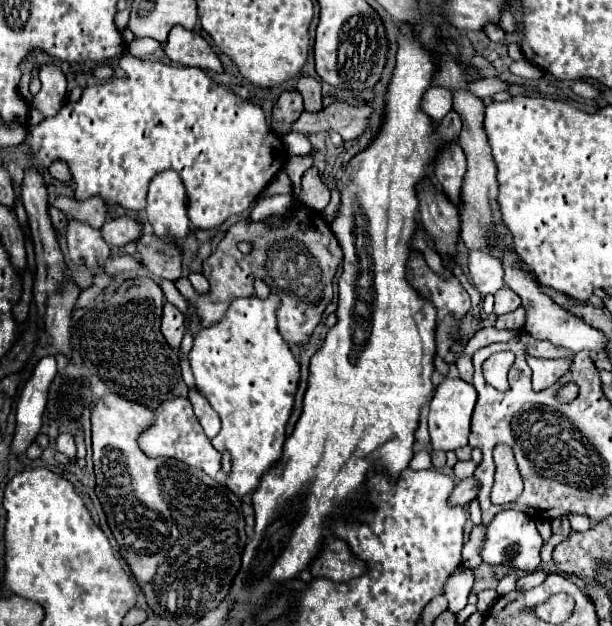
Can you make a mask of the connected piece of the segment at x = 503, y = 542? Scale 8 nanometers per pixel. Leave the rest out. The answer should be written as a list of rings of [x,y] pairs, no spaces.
[[[502,511],[486,525],[486,537],[482,543],[482,561],[490,565],[510,565],[522,571],[536,571],[540,567],[540,549],[544,541],[526,513],[520,511]]]

